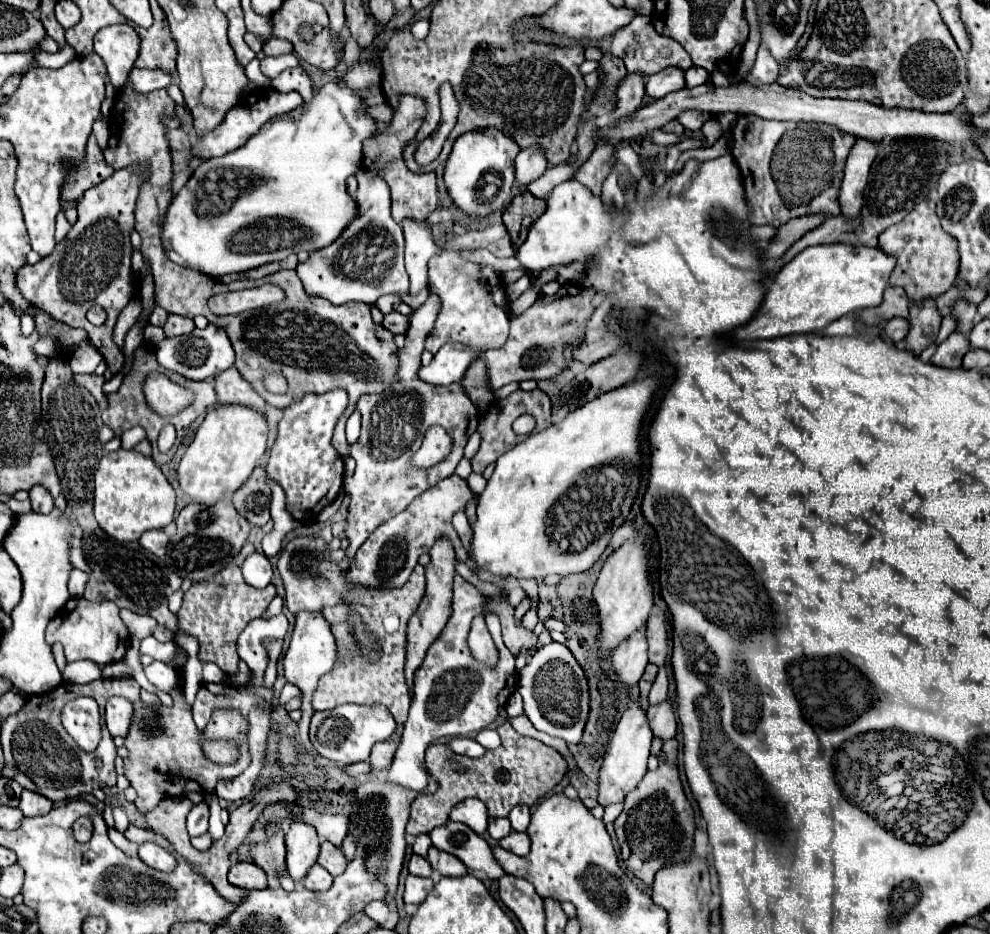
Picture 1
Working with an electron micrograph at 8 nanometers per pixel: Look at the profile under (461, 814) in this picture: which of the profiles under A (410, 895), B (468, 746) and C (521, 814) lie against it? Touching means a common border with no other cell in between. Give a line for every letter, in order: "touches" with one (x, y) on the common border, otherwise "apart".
A: apart
B: apart
C: apart

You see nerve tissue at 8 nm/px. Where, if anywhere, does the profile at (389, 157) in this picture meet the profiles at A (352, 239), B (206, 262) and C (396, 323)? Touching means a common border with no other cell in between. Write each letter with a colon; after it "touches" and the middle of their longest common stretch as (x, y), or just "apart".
A: touches (388, 192)
B: touches (362, 145)
C: apart

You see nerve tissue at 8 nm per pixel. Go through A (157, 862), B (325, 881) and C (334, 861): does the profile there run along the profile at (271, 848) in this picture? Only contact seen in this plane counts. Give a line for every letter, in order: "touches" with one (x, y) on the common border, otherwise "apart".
A: apart
B: apart
C: apart

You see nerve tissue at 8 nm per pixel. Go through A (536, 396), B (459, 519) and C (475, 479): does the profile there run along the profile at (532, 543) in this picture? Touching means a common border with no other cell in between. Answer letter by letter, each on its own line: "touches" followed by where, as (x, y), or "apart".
A: touches (510, 449)
B: touches (469, 535)
C: touches (484, 488)

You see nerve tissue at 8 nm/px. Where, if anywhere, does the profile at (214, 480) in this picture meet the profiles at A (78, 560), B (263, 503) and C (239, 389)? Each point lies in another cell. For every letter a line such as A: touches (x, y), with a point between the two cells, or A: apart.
A: apart
B: touches (245, 480)
C: touches (242, 404)

